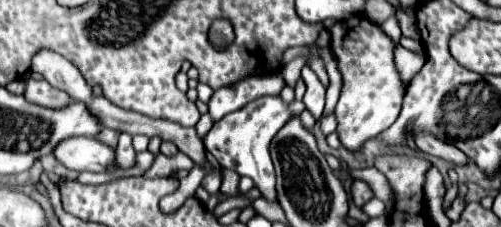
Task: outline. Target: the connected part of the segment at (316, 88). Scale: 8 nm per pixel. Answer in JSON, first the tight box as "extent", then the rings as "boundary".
{"extent":[301,66,325,120],"boundary":[[[305,66],[305,68],[301,70],[301,78],[303,78],[303,82],[307,84],[307,92],[305,92],[303,102],[305,102],[307,110],[313,114],[313,118],[319,120],[321,114],[323,114],[323,106],[325,106],[325,88],[323,88],[323,84],[319,82],[317,74],[315,74],[309,66]]]}

